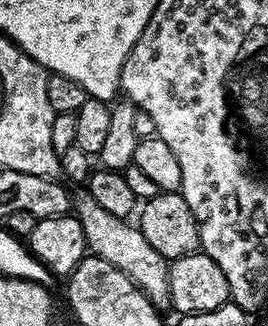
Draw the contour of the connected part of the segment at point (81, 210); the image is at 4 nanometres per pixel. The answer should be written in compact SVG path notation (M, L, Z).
M86 193L81 194L77 203L75 200L74 214L82 225L91 254L104 258L120 269L156 308L164 309L171 304L169 260L164 259L162 253L158 253L158 249L154 249L154 245L146 241L146 237L142 237L139 226L132 224L131 227L128 219L119 219L106 213L106 209L102 209L102 205L98 205L98 201L94 201L94 197Z

